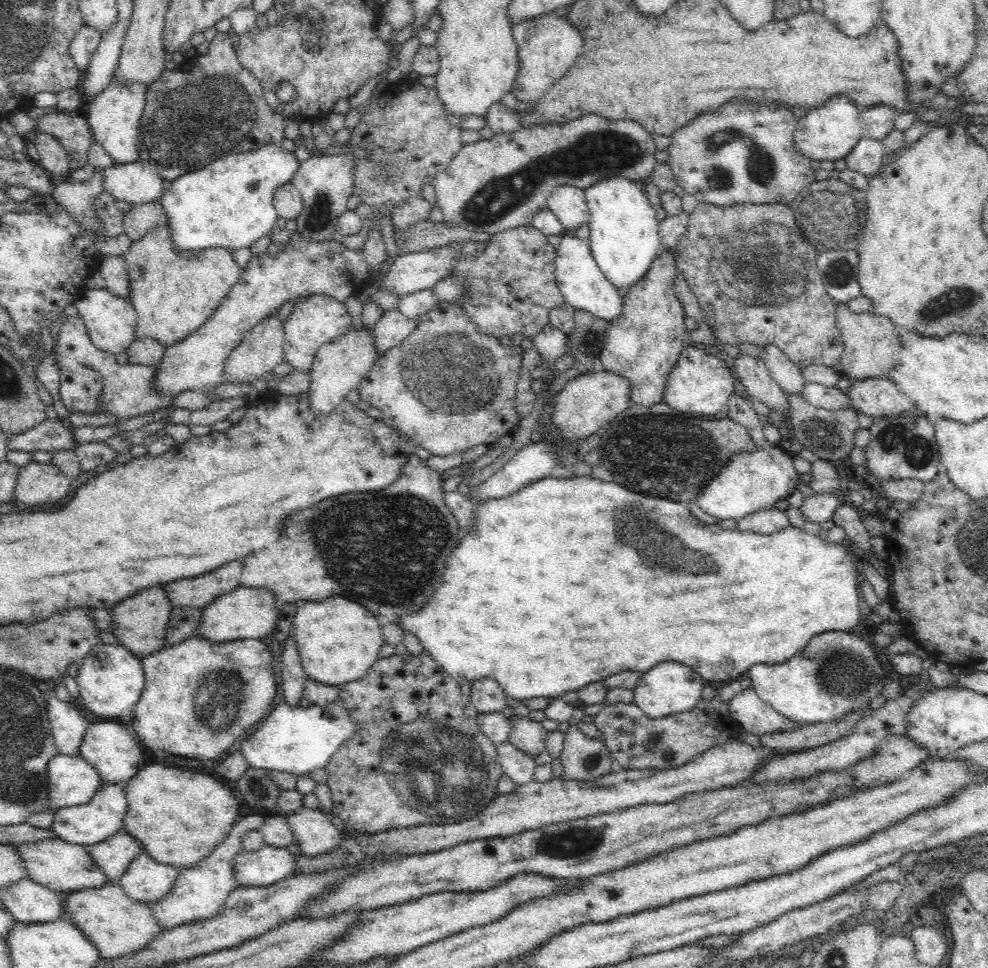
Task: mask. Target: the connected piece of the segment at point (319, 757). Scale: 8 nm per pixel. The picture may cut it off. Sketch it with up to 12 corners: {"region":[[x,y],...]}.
{"region":[[338,698],[280,703],[240,741],[252,768],[308,776],[355,726]]}

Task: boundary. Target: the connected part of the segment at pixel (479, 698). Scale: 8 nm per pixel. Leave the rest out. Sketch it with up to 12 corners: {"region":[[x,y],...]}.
{"region":[[494,678],[471,682],[480,714],[501,712],[507,696]]}

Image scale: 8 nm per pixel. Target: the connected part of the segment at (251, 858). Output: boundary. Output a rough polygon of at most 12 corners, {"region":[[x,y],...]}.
{"region":[[285,847],[240,849],[238,887],[269,886],[296,874]]}

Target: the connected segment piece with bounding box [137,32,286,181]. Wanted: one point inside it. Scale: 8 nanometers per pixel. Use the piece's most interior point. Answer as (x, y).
(208, 95)

